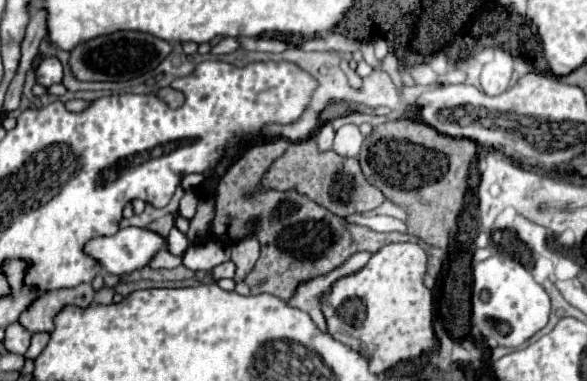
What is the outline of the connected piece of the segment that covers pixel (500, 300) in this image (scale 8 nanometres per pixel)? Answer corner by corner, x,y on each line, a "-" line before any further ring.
492,255
474,269
472,285
472,323
484,337
492,337
502,347
520,347
550,317
550,297
542,285
534,281
528,269
506,255

